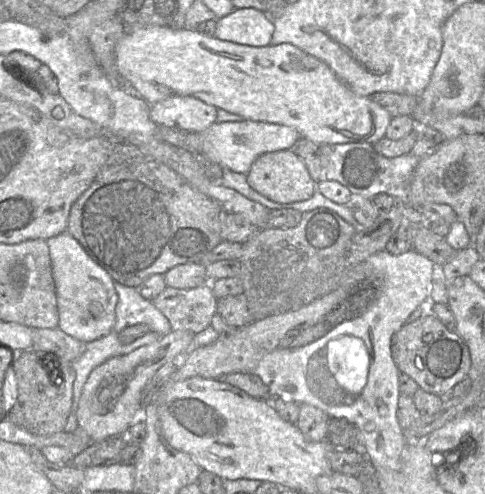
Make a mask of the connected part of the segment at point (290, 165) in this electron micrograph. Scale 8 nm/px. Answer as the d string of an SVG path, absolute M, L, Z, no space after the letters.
M293 150L274 151L260 155L246 174L249 186L259 194L277 203L305 201L312 197L317 183L311 178L305 164Z

